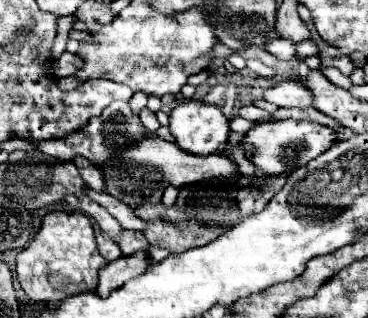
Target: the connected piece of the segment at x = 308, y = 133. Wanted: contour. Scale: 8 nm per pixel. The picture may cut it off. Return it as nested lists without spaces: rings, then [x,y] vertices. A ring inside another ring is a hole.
[[[278,120],[278,122],[260,124],[260,126],[254,126],[252,130],[248,130],[240,148],[252,152],[250,160],[254,162],[254,166],[260,172],[264,172],[268,176],[276,176],[276,174],[284,174],[284,172],[292,172],[296,168],[302,168],[304,164],[308,164],[310,160],[314,160],[316,156],[320,156],[322,152],[332,148],[332,144],[336,140],[338,140],[336,132],[328,126],[318,124],[318,122],[312,122],[312,120]]]

